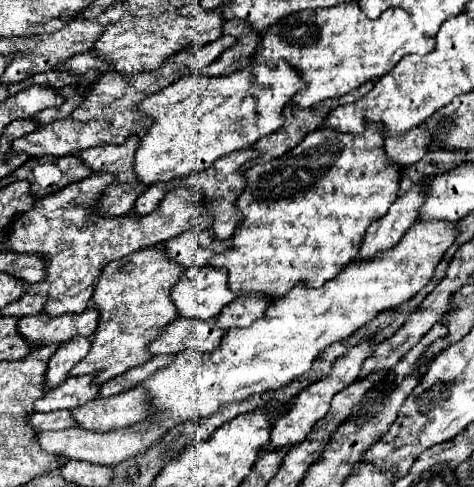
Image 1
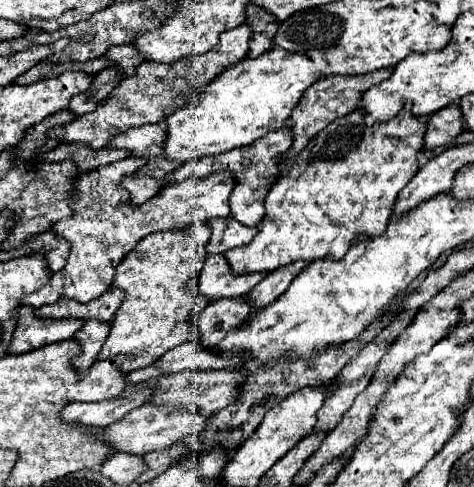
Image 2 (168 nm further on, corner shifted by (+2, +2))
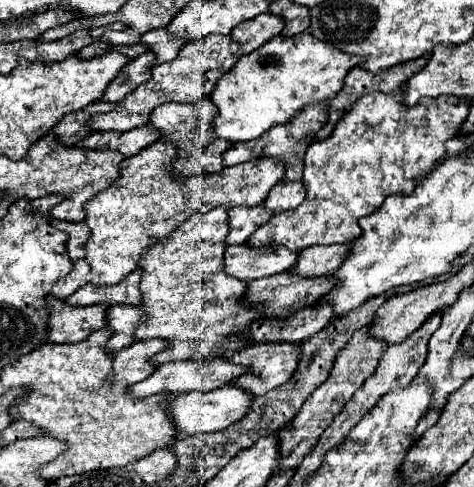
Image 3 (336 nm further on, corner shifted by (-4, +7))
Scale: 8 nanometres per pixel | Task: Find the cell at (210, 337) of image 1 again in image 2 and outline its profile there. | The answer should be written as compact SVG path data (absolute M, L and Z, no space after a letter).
M228 298L208 304L200 314L194 314L198 342L212 348L218 346L228 330L242 326L252 316L252 308L242 298Z

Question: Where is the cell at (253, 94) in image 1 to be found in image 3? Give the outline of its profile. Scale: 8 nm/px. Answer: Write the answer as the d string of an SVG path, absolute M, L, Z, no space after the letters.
M298 33L298 37L276 35L254 53L240 57L234 69L216 83L212 93L212 101L218 107L214 133L232 143L258 139L272 125L288 123L306 105L334 99L344 87L348 71L358 67L360 61L364 59L314 41L310 33Z

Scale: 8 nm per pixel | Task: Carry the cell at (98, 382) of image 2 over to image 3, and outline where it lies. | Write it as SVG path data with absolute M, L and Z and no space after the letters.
M150 339L150 341L138 341L126 349L120 349L118 353L114 353L114 375L110 377L110 381L126 383L126 385L144 381L156 369L150 363L150 357L160 353L166 347L170 347L170 341Z

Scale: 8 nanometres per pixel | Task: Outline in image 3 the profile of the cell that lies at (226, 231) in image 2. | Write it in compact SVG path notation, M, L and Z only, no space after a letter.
M262 205L256 207L238 207L230 209L230 235L226 239L228 245L242 245L248 241L248 237L266 221L270 221L274 213L270 209L262 209Z

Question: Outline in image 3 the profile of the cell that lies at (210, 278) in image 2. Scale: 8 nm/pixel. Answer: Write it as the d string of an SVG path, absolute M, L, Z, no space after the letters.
M244 243L226 249L224 271L236 279L252 281L288 271L296 261L298 253L290 253L290 249L276 249L274 253L266 253L266 249L250 249L250 245Z

